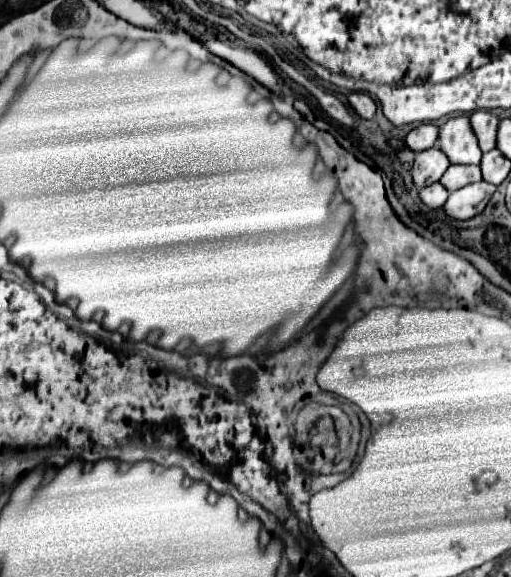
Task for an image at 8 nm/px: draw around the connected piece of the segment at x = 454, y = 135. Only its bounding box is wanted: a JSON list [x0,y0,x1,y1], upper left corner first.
[439,117,483,165]

